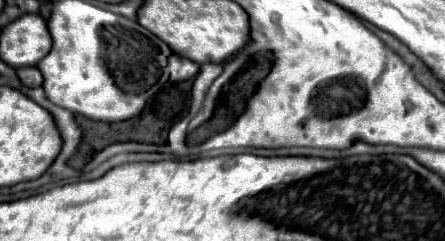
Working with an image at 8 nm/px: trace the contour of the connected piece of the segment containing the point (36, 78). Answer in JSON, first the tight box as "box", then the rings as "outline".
{"box":[18,68,42,86],"outline":[[[18,68],[18,78],[22,80],[22,86],[40,86],[42,84],[42,74],[38,72],[38,68]]]}

